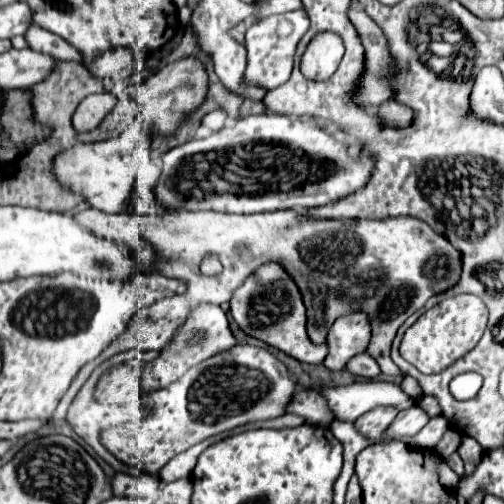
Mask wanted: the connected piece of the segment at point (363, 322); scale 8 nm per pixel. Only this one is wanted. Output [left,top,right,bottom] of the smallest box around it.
[324,312,370,370]

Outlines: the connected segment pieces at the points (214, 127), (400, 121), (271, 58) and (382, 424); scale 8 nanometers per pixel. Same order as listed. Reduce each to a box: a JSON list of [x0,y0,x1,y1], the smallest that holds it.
[[200,108,228,132],[378,100,412,128],[244,10,310,90],[356,408,398,442]]

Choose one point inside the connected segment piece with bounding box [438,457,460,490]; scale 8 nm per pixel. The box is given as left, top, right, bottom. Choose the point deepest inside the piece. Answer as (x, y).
(447, 477)

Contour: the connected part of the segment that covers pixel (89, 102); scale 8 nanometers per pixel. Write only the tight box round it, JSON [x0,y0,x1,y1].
[72,92,116,134]

